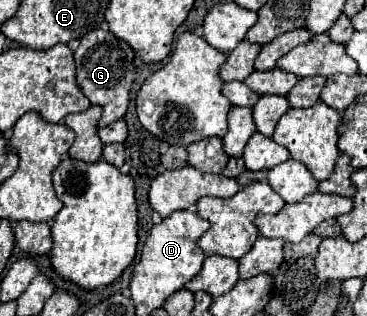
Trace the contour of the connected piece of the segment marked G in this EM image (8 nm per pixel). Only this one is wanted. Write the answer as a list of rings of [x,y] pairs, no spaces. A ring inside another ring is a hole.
[[[98,28],[94,32],[88,32],[80,46],[74,52],[76,62],[76,82],[80,84],[80,90],[88,96],[92,106],[102,106],[102,116],[98,120],[98,126],[110,126],[112,122],[120,120],[128,108],[130,100],[130,86],[136,76],[136,58],[134,50],[130,46],[114,40],[108,30]]]

